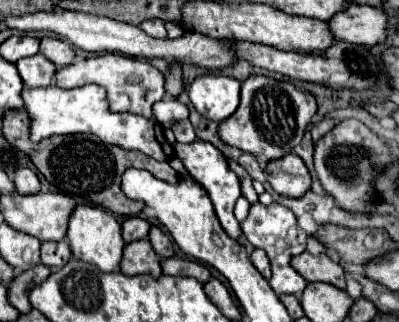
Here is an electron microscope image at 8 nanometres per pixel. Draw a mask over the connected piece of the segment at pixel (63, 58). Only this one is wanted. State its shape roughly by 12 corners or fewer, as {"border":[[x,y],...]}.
{"border":[[55,38],[41,40],[41,54],[57,68],[75,58],[71,44]]}

